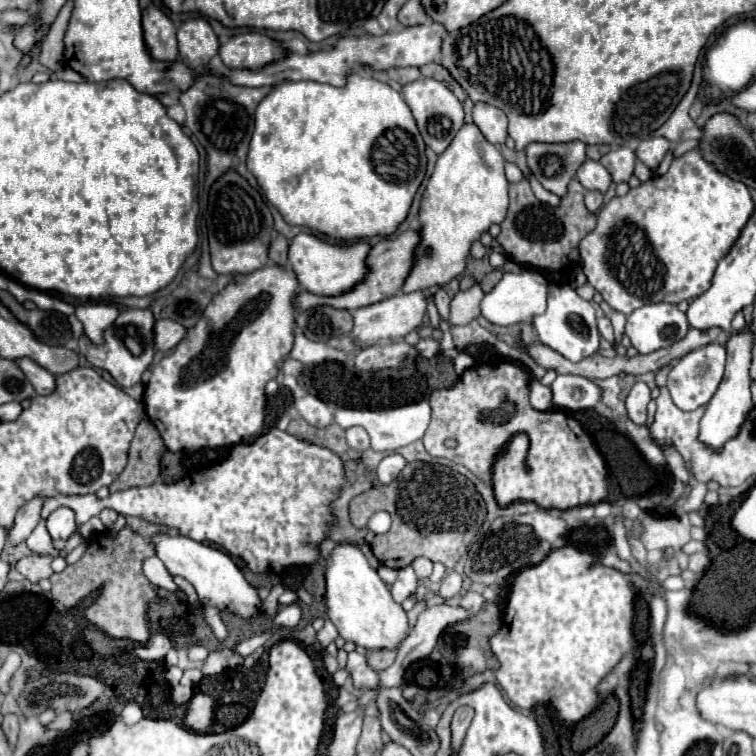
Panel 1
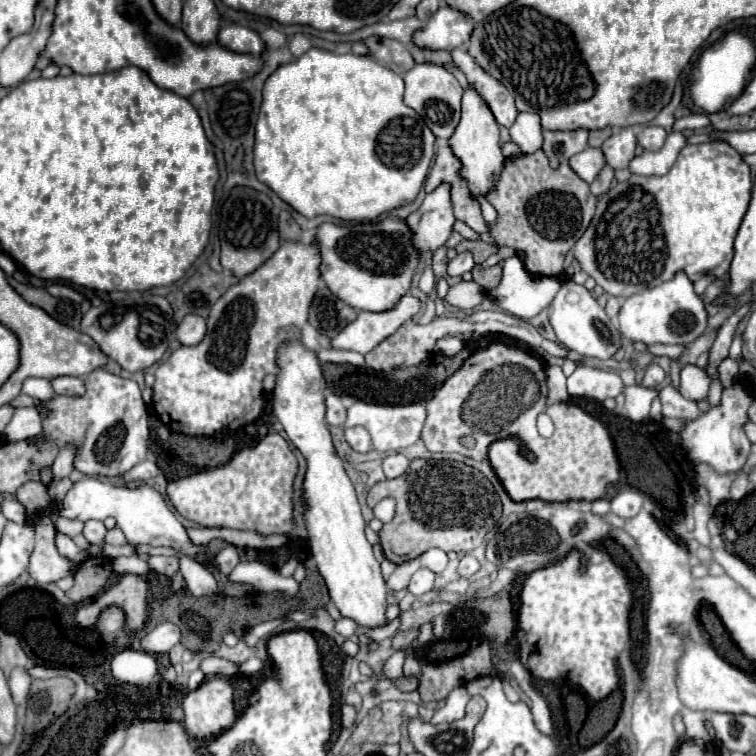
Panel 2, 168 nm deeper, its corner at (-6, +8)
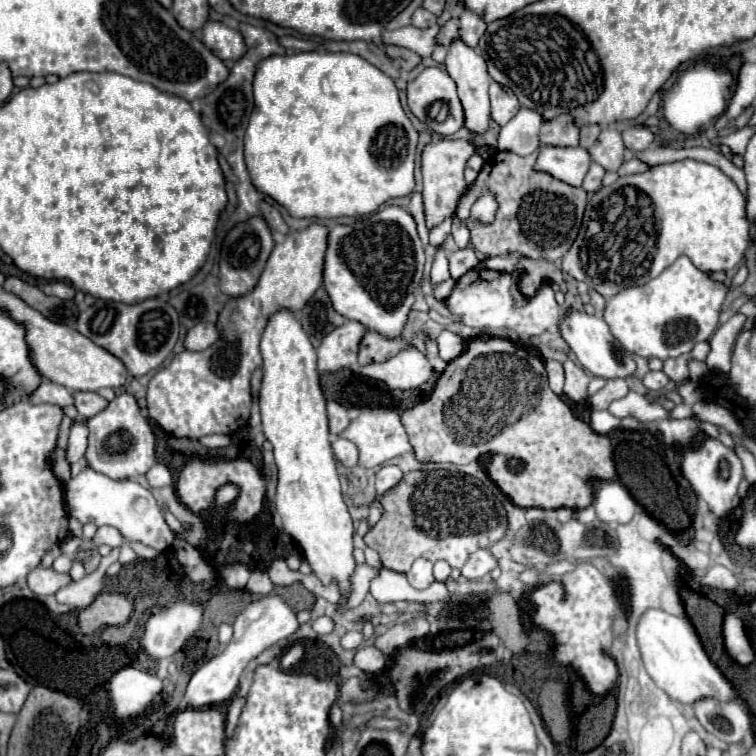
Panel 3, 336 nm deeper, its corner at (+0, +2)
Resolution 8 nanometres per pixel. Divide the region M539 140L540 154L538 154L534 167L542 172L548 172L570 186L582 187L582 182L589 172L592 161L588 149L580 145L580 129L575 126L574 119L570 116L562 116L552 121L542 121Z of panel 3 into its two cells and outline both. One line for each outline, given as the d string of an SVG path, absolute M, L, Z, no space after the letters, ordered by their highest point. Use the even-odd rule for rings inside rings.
M570 116L557 117L552 121L542 121L539 131L541 146L577 147L580 145L580 129Z
M581 145L569 148L541 146L534 167L579 188L589 172L590 164L591 155Z

